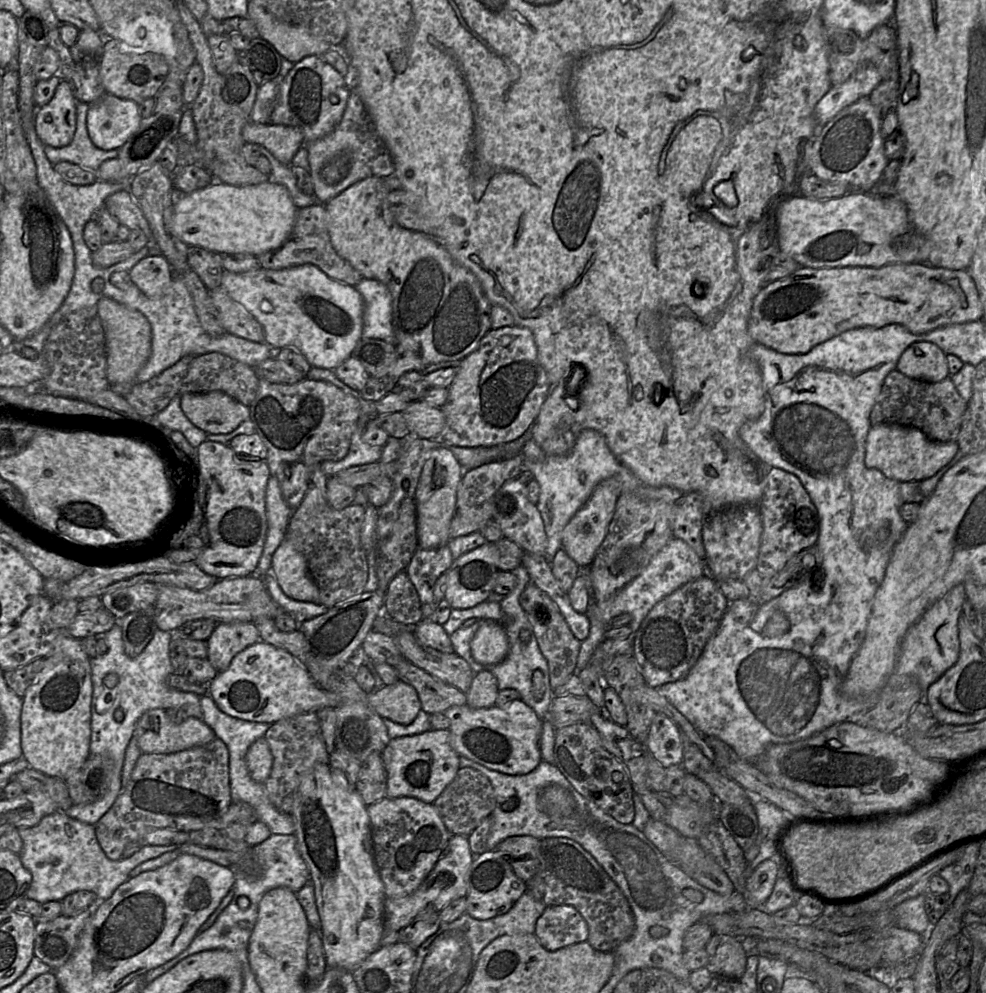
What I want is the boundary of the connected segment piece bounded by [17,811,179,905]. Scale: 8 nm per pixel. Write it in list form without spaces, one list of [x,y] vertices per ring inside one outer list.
[[[56,811],[45,816],[32,827],[17,829],[23,848],[18,854],[22,865],[31,874],[31,883],[25,897],[40,905],[49,901],[61,901],[67,895],[88,890],[96,894],[99,901],[110,898],[114,891],[129,878],[130,872],[139,864],[178,849],[179,845],[156,846],[144,844],[129,858],[110,860],[101,848],[95,826]]]

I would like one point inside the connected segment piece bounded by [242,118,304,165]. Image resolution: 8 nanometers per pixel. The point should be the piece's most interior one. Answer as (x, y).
(282, 141)

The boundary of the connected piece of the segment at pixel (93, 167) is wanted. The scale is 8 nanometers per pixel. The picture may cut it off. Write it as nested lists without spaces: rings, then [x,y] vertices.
[[[77,102],[76,130],[69,145],[61,148],[44,146],[46,157],[53,165],[67,161],[77,164],[83,169],[96,172],[104,161],[118,157],[118,149],[105,151],[96,147],[90,140],[87,131],[88,108],[89,104]]]

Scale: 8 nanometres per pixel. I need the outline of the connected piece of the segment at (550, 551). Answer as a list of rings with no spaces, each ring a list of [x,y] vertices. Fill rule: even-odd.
[[[582,429],[579,431],[576,443],[570,453],[564,456],[547,456],[542,462],[537,461],[523,461],[523,470],[530,470],[534,479],[540,486],[540,494],[536,507],[539,510],[547,535],[546,559],[551,563],[558,550],[562,549],[562,531],[568,524],[575,513],[588,501],[591,497],[595,487],[605,479],[614,477],[621,483],[621,489],[628,491],[643,500],[649,501],[663,501],[668,504],[673,504],[680,499],[684,493],[670,487],[652,487],[642,484],[633,473],[621,464],[617,458],[610,451],[606,440],[602,434],[593,429]]]

